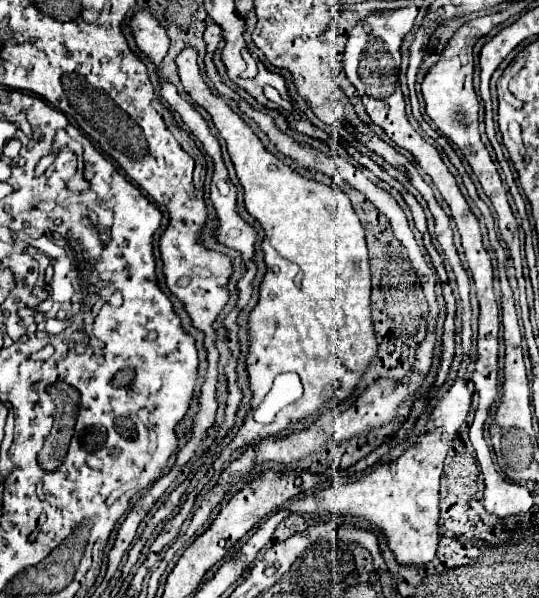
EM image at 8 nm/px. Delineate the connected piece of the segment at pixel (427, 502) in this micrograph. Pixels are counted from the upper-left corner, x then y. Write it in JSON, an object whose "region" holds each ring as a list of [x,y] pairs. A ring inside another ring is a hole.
{"region":[[[464,307],[462,317],[462,349],[464,359],[458,377],[454,379],[450,391],[438,401],[434,407],[430,421],[422,429],[418,443],[410,447],[404,455],[396,461],[380,465],[370,475],[362,479],[352,479],[332,483],[322,491],[322,503],[318,513],[341,513],[342,515],[366,521],[376,531],[386,537],[390,551],[396,557],[398,565],[416,565],[424,567],[436,557],[438,541],[440,541],[440,475],[444,467],[444,459],[464,423],[468,423],[472,415],[472,399],[470,391],[464,381],[466,367],[470,363],[470,349],[472,349],[472,329],[470,329],[470,307]]]}

